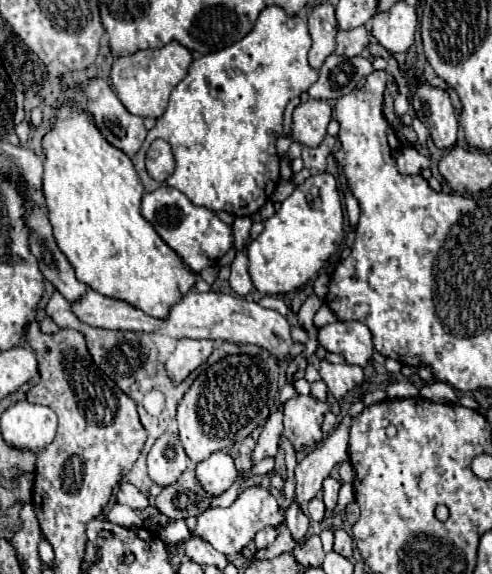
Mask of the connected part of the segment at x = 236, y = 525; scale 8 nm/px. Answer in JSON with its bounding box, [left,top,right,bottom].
[193,487,283,555]

